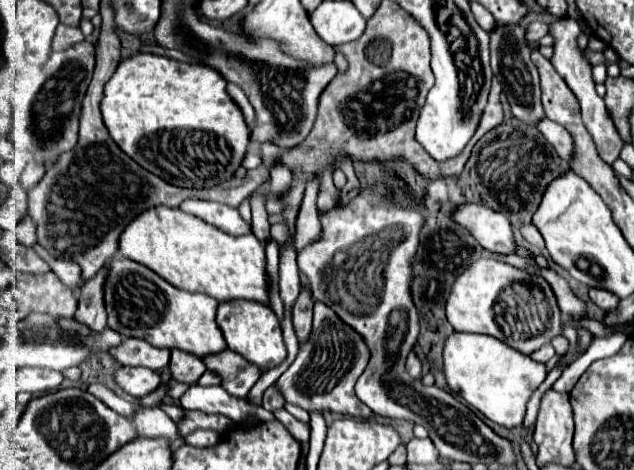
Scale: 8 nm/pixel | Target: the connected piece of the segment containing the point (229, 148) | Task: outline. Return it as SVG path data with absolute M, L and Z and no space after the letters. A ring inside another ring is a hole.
M139 52L119 62L115 74L105 84L101 98L103 122L113 142L139 166L151 174L187 188L205 188L209 184L221 184L233 176L241 166L249 144L249 128L241 110L225 92L227 82L217 70L199 64L183 64L167 60L165 56Z

